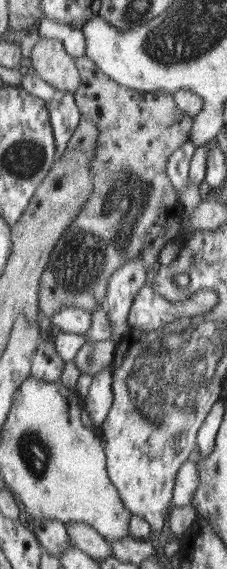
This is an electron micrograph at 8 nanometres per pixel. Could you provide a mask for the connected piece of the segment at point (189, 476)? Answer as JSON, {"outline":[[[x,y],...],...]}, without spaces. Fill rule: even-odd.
{"outline":[[[198,452],[193,453],[185,464],[181,465],[176,475],[176,484],[173,488],[172,503],[177,507],[189,505],[200,484],[200,473],[196,461],[200,458]]]}

